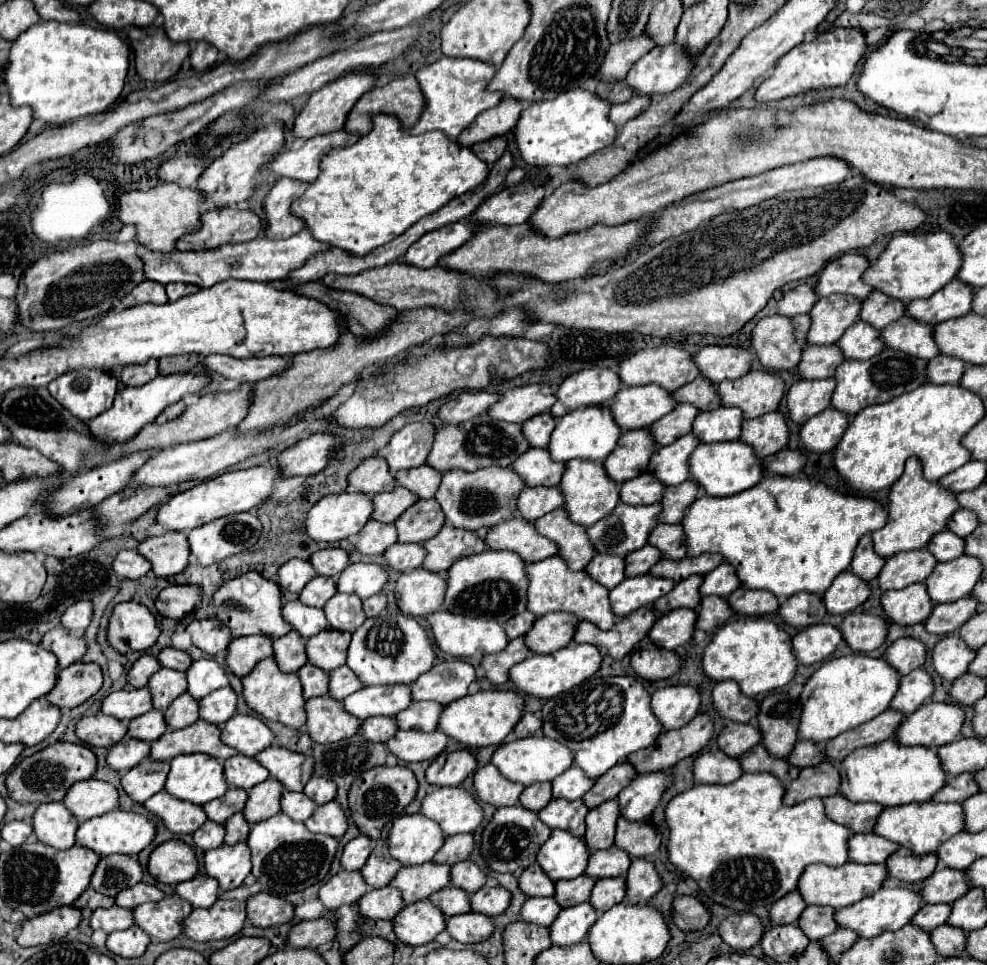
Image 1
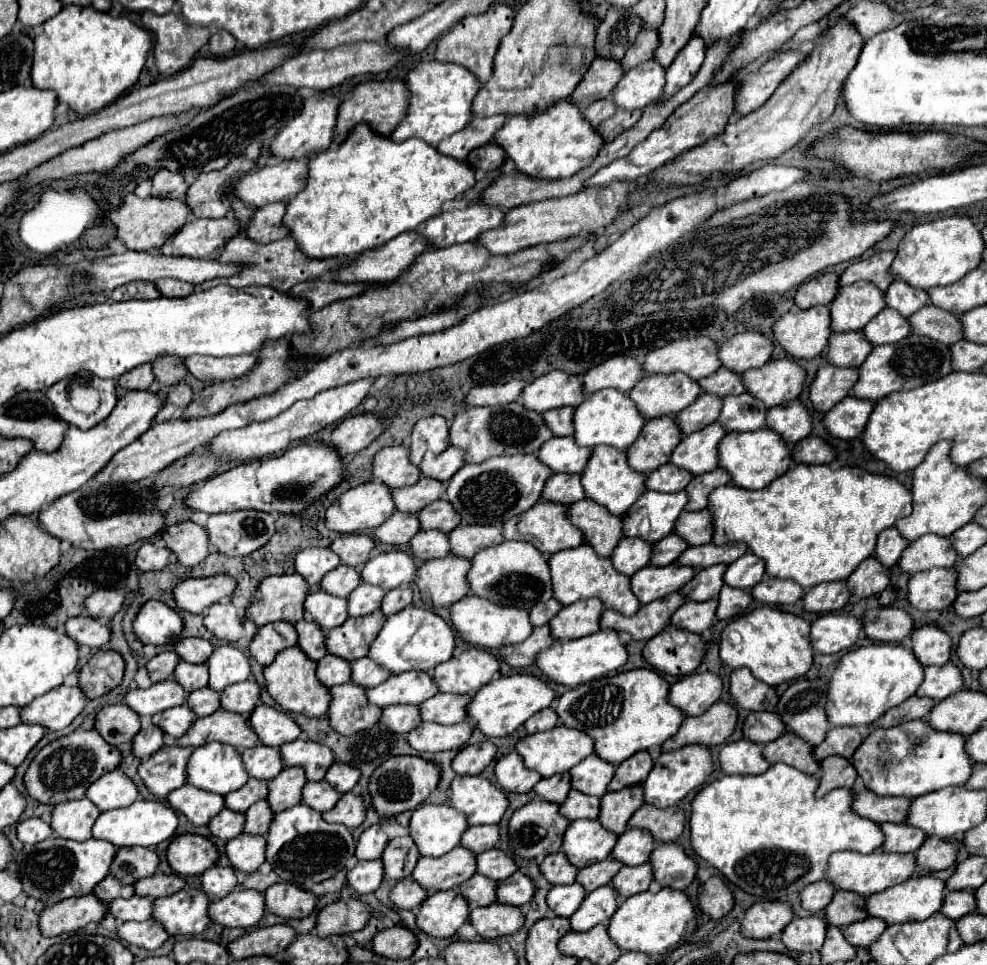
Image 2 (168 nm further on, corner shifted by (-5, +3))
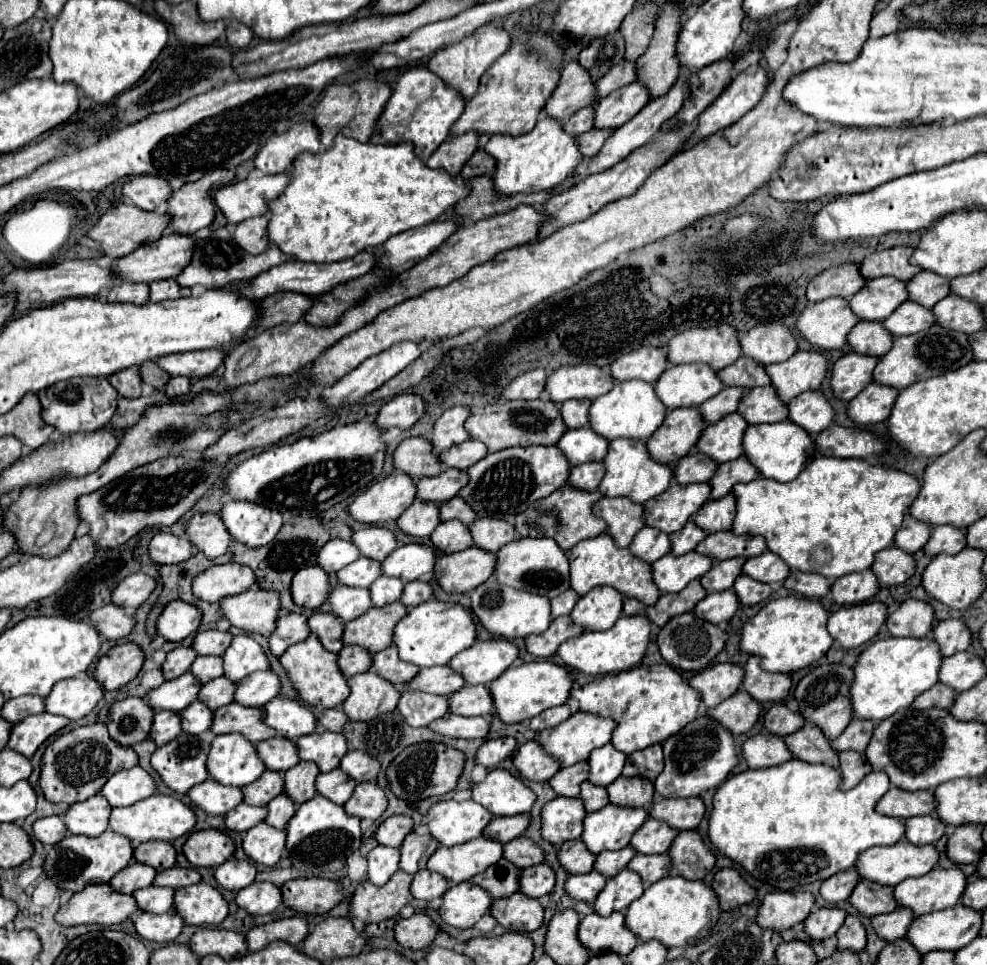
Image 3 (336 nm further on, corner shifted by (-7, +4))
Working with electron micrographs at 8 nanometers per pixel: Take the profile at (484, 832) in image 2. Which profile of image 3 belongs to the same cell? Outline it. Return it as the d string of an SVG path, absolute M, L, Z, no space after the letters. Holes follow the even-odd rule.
M529 813L513 815L513 817L495 817L487 825L487 829L483 829L483 837L507 843L507 841L519 837L527 825L529 825Z

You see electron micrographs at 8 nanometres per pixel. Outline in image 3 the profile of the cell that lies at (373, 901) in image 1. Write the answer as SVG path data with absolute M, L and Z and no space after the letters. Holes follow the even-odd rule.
M421 869L413 875L413 881L411 881L411 897L413 899L421 899L421 901L433 901L437 897L441 897L447 889L447 881L445 877L429 871L429 869Z

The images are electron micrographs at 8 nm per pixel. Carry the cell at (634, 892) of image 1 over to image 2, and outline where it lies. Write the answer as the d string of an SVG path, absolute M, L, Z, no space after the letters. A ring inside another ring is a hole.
M677 842L657 844L649 862L653 866L655 880L659 880L661 886L683 890L697 876L697 862L687 856L683 846Z

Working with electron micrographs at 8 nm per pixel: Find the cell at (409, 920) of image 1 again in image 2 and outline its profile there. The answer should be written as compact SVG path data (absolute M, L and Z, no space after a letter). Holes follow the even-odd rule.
M459 890L435 892L421 904L417 924L435 938L451 938L469 920L469 902Z

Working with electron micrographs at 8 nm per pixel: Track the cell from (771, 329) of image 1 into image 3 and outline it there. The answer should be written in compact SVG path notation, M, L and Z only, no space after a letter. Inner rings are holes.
M835 297L807 303L805 311L797 317L795 329L819 351L833 351L845 347L845 337L855 323L857 317L853 317L849 303L841 297Z

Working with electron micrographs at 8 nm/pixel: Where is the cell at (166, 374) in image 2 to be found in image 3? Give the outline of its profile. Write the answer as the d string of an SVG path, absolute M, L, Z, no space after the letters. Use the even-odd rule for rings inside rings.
M145 361L145 365L139 365L139 369L141 369L141 379L143 379L143 383L149 383L149 385L153 385L153 387L157 387L157 389L163 389L165 385L167 385L167 381L169 381L169 373L165 373L155 361Z

